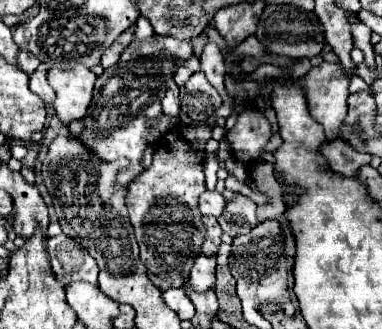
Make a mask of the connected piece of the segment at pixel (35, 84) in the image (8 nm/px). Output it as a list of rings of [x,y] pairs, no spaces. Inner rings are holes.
[[[39,65],[37,71],[29,79],[29,89],[43,99],[43,103],[53,103],[55,101],[55,91],[47,83],[47,65]]]

